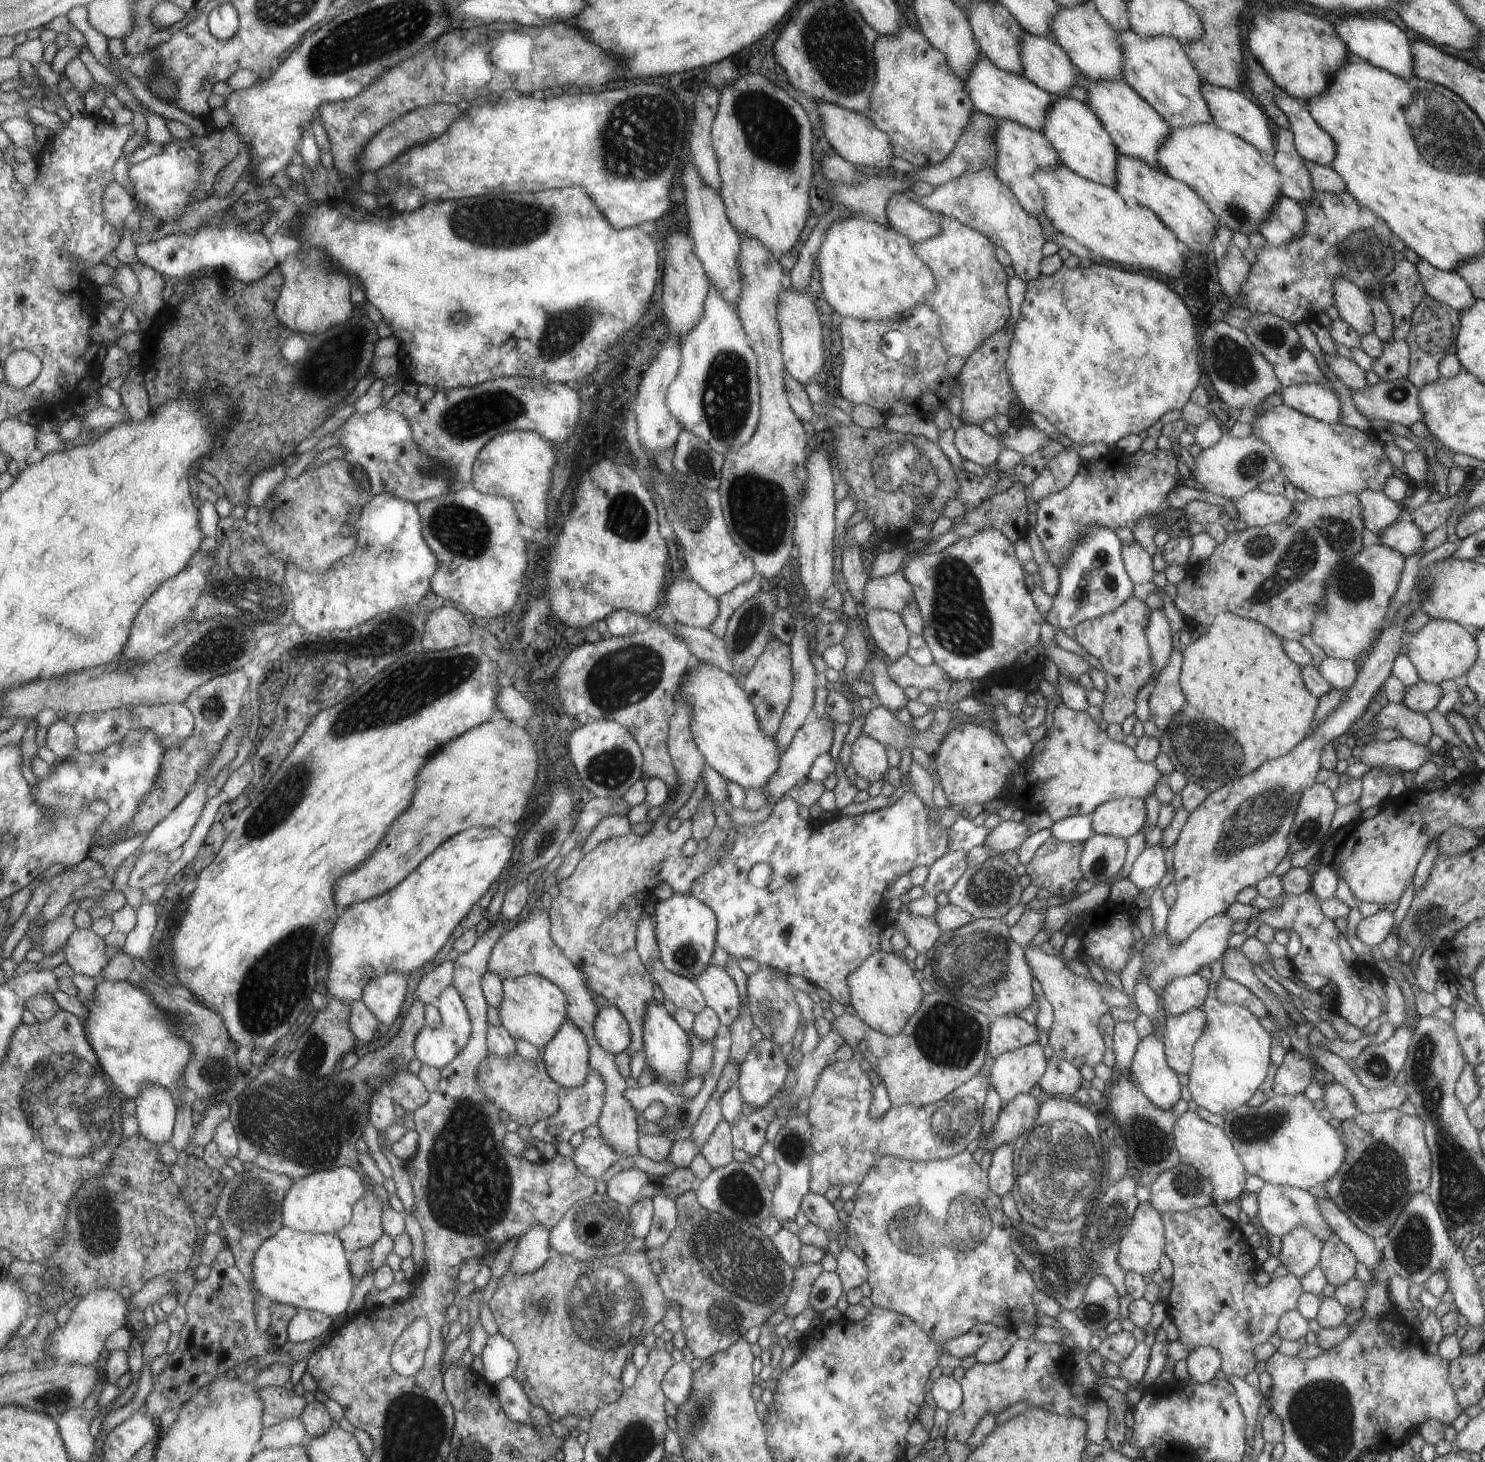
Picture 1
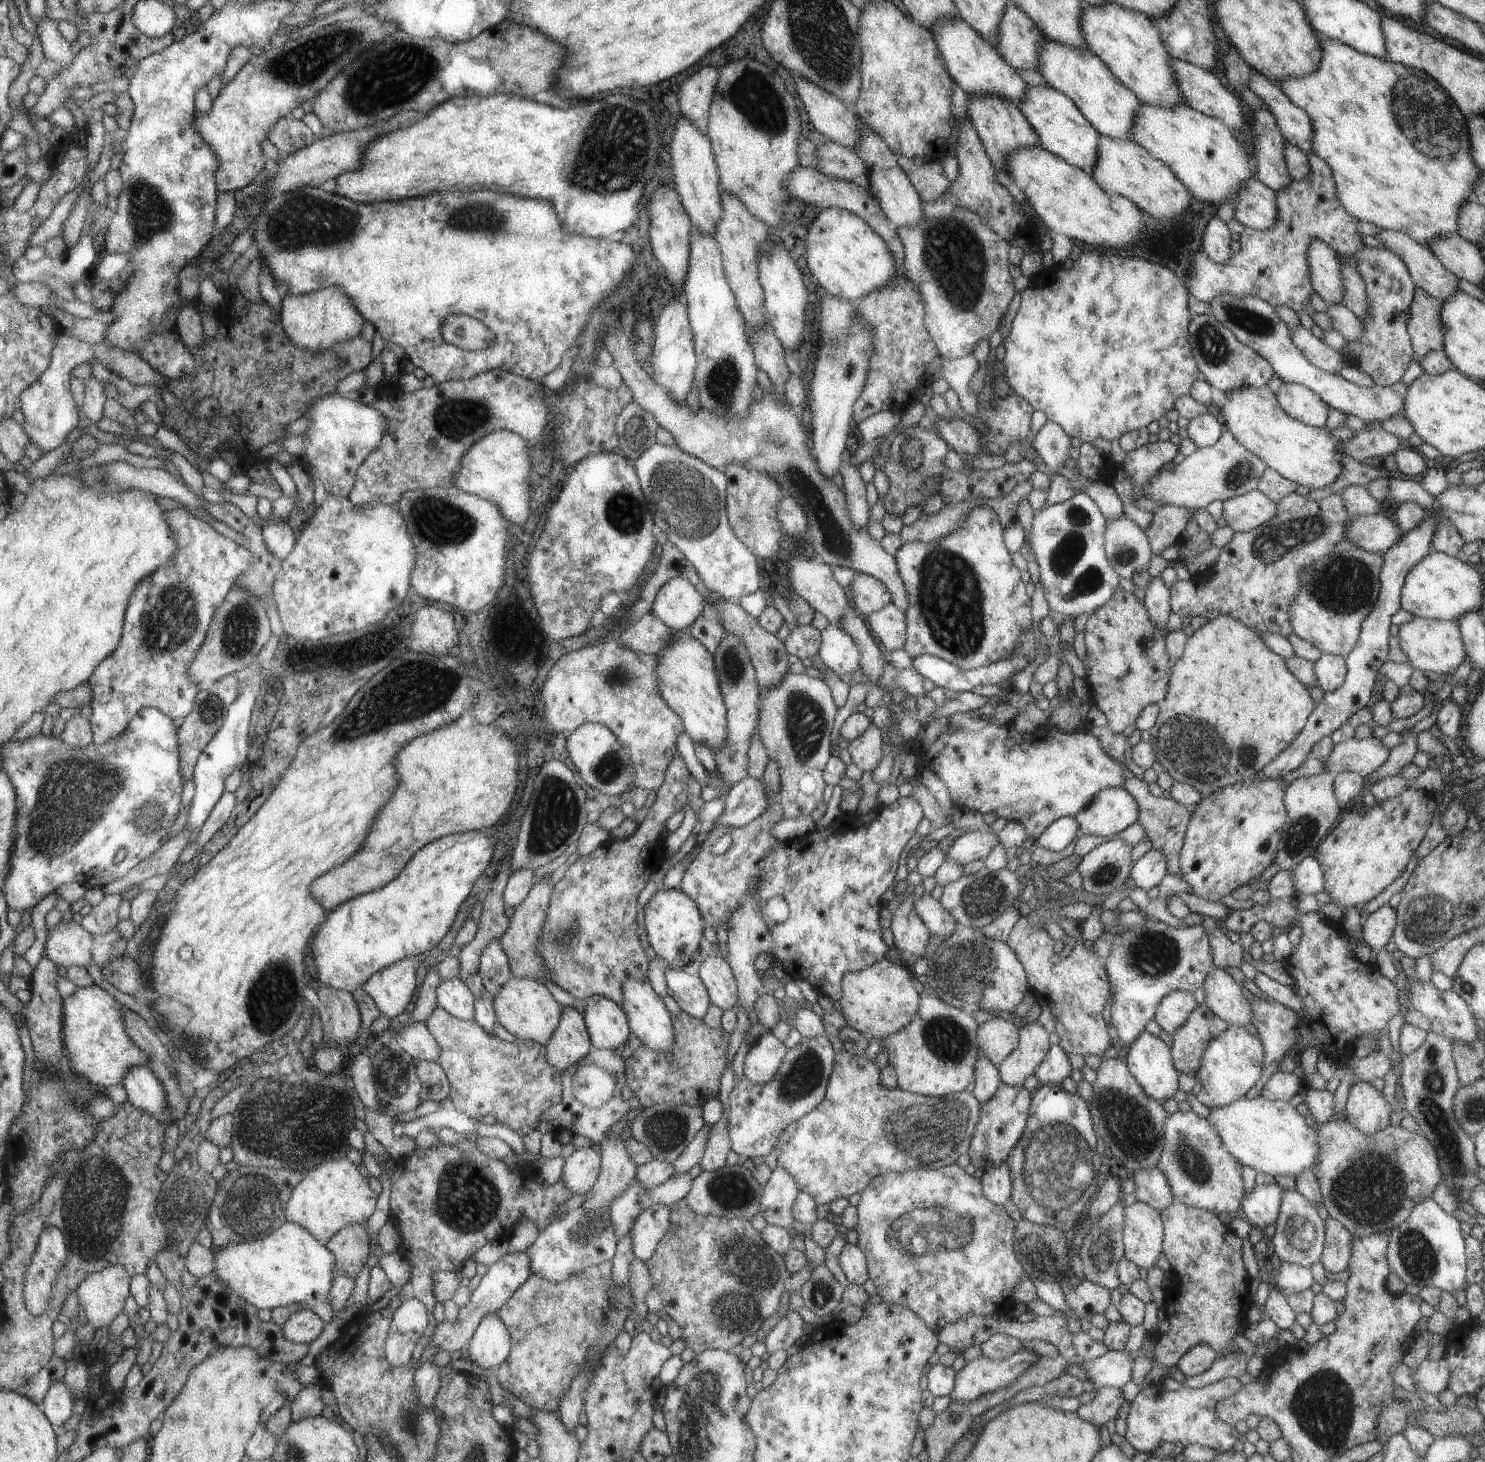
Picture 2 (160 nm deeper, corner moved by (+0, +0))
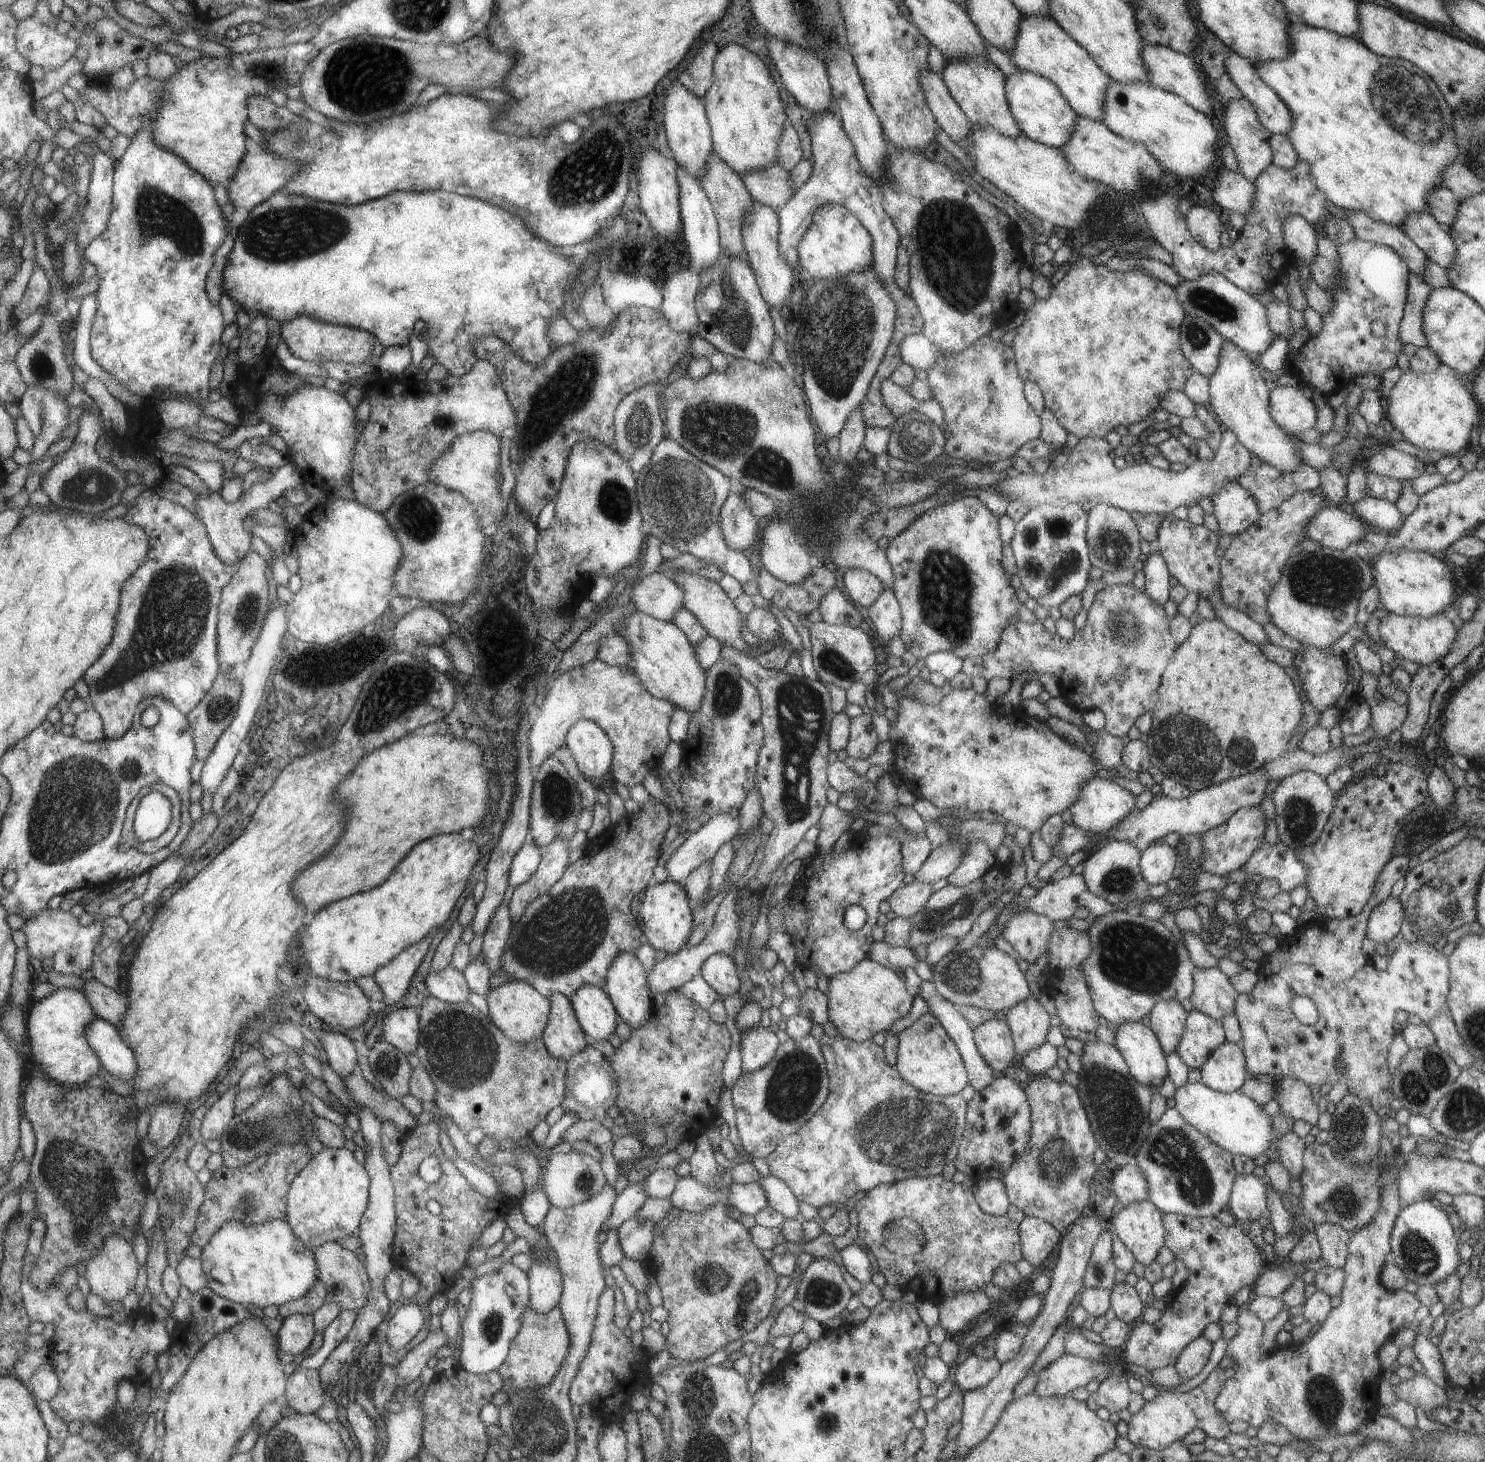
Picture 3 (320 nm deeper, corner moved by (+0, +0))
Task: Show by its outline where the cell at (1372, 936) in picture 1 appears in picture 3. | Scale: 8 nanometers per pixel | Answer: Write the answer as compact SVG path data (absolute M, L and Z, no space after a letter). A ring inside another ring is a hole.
M1388 897L1373 908L1368 919L1366 936L1375 945L1387 943L1400 932L1403 921L1403 906L1400 905L1398 898Z

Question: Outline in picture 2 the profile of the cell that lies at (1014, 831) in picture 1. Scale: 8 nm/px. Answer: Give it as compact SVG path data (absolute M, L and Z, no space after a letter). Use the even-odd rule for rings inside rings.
M977 830L959 836L947 848L944 856L947 856L949 860L953 858L955 862L959 862L961 866L964 866L967 862L972 862L973 860L986 859L989 850L993 846L997 846L997 844L999 844L999 840L997 840L995 830L992 832L981 832L981 830Z

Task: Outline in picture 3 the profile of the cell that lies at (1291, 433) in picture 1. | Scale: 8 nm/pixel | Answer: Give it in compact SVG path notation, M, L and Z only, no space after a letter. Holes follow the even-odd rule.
M1223 342L1219 348L1219 358L1215 372L1209 380L1209 400L1207 407L1221 423L1222 428L1230 430L1243 442L1243 446L1257 460L1273 466L1283 474L1295 472L1305 466L1301 456L1303 441L1299 435L1281 428L1273 420L1268 398L1271 395L1265 386L1266 375L1255 366L1243 351L1231 342Z

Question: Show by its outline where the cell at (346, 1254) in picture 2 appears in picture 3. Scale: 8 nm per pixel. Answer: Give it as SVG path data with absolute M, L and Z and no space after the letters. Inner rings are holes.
M330 1241L323 1244L315 1251L317 1262L320 1265L320 1282L327 1290L328 1300L339 1304L343 1309L352 1309L360 1312L369 1301L369 1292L372 1292L368 1269L366 1265L357 1258L357 1252L348 1250L338 1241Z

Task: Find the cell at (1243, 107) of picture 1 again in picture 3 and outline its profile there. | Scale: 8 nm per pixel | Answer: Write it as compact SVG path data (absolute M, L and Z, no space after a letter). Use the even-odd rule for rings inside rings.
M1145 43L1142 53L1149 68L1149 83L1167 93L1181 96L1198 112L1211 116L1211 104L1203 80L1191 58L1165 46Z

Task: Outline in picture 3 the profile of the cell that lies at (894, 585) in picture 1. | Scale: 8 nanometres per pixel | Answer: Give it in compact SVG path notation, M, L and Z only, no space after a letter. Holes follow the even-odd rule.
M851 568L842 574L847 596L857 607L869 608L876 602L883 585L871 573Z

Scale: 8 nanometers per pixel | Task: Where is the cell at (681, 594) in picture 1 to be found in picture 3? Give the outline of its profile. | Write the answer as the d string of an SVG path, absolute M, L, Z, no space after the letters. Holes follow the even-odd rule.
M658 570L634 583L634 591L631 597L637 602L638 611L656 617L659 620L671 621L685 606L685 592L675 581L665 577L664 572Z

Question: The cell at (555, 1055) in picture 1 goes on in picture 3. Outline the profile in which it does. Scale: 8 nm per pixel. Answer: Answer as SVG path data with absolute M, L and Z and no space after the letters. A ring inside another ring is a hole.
M557 993L550 997L552 1014L543 1038L552 1056L569 1060L585 1051L591 1042L584 1032L571 997Z

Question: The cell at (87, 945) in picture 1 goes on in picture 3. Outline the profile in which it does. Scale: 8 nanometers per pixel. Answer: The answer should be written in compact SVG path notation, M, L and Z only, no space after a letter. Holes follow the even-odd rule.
M47 908L41 916L27 920L22 931L26 935L26 947L31 956L39 961L52 958L71 948L81 930L78 918L71 912Z

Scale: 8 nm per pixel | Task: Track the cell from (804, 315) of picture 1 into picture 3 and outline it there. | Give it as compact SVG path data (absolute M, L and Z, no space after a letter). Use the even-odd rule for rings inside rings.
M754 202L752 211L745 215L743 238L746 260L750 265L763 302L775 310L791 294L791 270L789 270L791 266L785 264L785 258L780 252L779 228L780 222L777 211L773 208L767 208L759 202Z

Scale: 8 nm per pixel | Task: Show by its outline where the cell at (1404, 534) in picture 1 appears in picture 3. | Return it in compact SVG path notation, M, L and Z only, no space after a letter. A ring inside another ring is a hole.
M1324 505L1318 515L1305 526L1307 539L1339 551L1346 551L1351 544L1361 542L1368 531L1372 529L1367 522L1331 505Z

